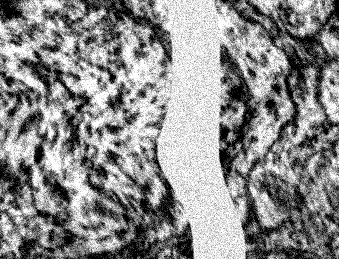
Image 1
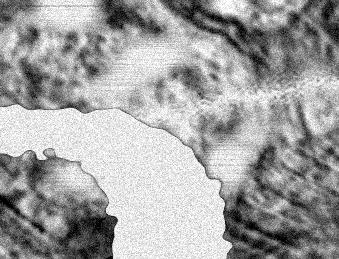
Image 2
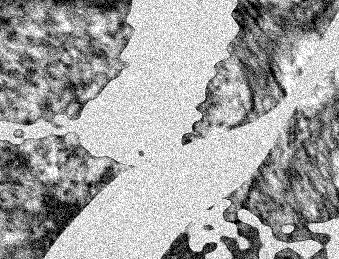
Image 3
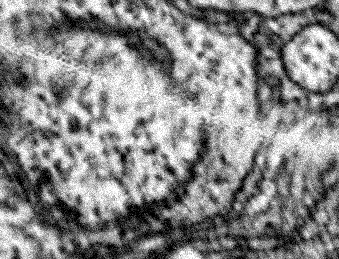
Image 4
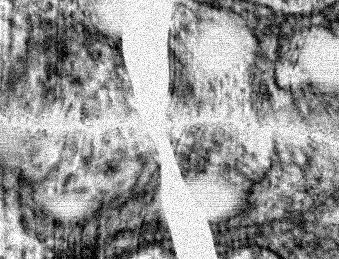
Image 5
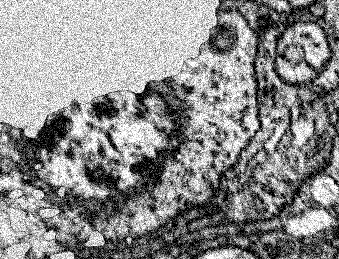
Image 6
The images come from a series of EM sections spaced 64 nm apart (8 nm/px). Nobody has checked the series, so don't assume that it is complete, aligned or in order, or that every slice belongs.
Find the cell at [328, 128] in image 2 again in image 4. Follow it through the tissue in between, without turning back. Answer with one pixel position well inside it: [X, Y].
[315, 59]

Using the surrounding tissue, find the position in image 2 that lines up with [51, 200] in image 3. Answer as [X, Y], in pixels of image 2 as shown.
[75, 213]

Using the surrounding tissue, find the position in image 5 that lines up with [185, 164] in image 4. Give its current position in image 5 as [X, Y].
[200, 152]

